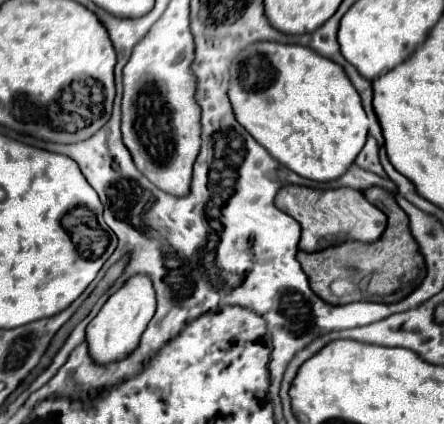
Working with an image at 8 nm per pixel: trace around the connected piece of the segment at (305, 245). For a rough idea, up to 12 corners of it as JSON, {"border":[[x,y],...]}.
{"border":[[288,185],[276,207],[300,249],[374,243],[386,215],[364,193]]}

